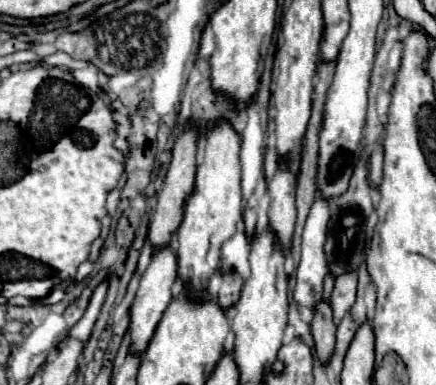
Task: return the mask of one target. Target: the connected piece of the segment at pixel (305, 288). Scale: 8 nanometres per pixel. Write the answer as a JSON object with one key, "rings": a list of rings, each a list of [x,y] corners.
{"rings":[[[321,195],[315,197],[315,203],[311,207],[311,213],[307,217],[305,229],[303,229],[303,243],[301,243],[301,263],[297,267],[297,285],[293,291],[293,299],[299,309],[315,311],[315,305],[323,299],[323,279],[327,275],[327,261],[325,261],[325,237],[327,237],[327,223],[329,223],[329,201]]]}

